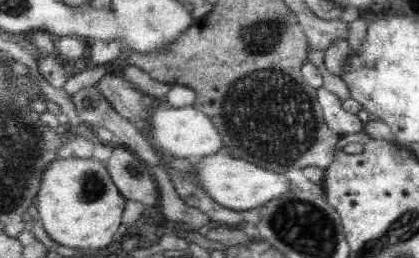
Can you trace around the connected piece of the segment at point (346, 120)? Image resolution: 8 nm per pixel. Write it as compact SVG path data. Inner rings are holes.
M321 86L315 89L315 94L318 96L318 103L322 107L323 121L328 130L338 136L362 132L363 124L355 114L350 114L341 108L341 100L337 95Z

